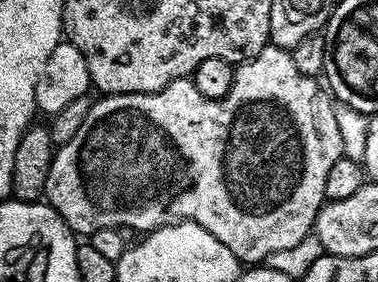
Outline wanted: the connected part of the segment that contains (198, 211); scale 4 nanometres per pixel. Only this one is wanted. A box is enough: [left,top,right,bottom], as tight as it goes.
[44,44,343,264]

